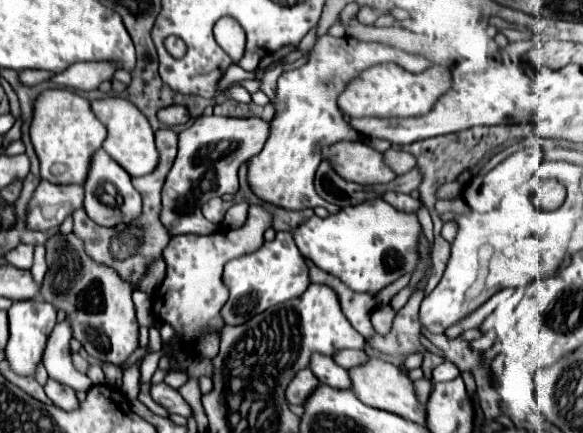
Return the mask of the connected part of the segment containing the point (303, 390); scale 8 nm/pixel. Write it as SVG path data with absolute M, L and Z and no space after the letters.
M304 369L302 373L298 373L298 377L294 377L294 381L290 383L288 395L292 405L304 405L306 399L314 393L314 389L320 385L320 381L314 377L314 373L310 369Z

